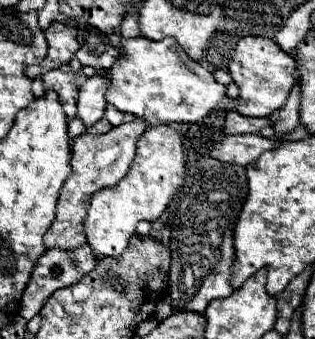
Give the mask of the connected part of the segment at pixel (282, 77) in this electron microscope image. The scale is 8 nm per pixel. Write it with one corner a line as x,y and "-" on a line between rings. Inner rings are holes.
242,37
236,45
234,57
228,63
228,71
234,83
240,87
236,111
244,117
270,117
274,111
282,109
294,87
296,61
284,53
272,39
266,37

